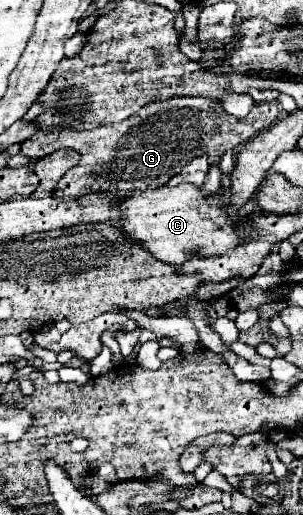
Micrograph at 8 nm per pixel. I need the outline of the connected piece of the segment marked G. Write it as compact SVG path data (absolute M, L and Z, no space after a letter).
M171 98L165 102L153 102L143 106L137 114L129 116L119 124L105 124L93 130L71 130L61 128L57 132L35 132L33 138L23 142L21 154L25 154L31 164L49 156L55 150L69 148L75 150L81 160L77 166L65 172L59 184L51 190L53 196L85 196L85 192L135 192L153 190L165 186L189 160L205 152L209 164L217 166L227 150L249 142L255 134L269 128L279 118L277 102L257 104L247 118L239 120L223 110L219 102L209 98Z

